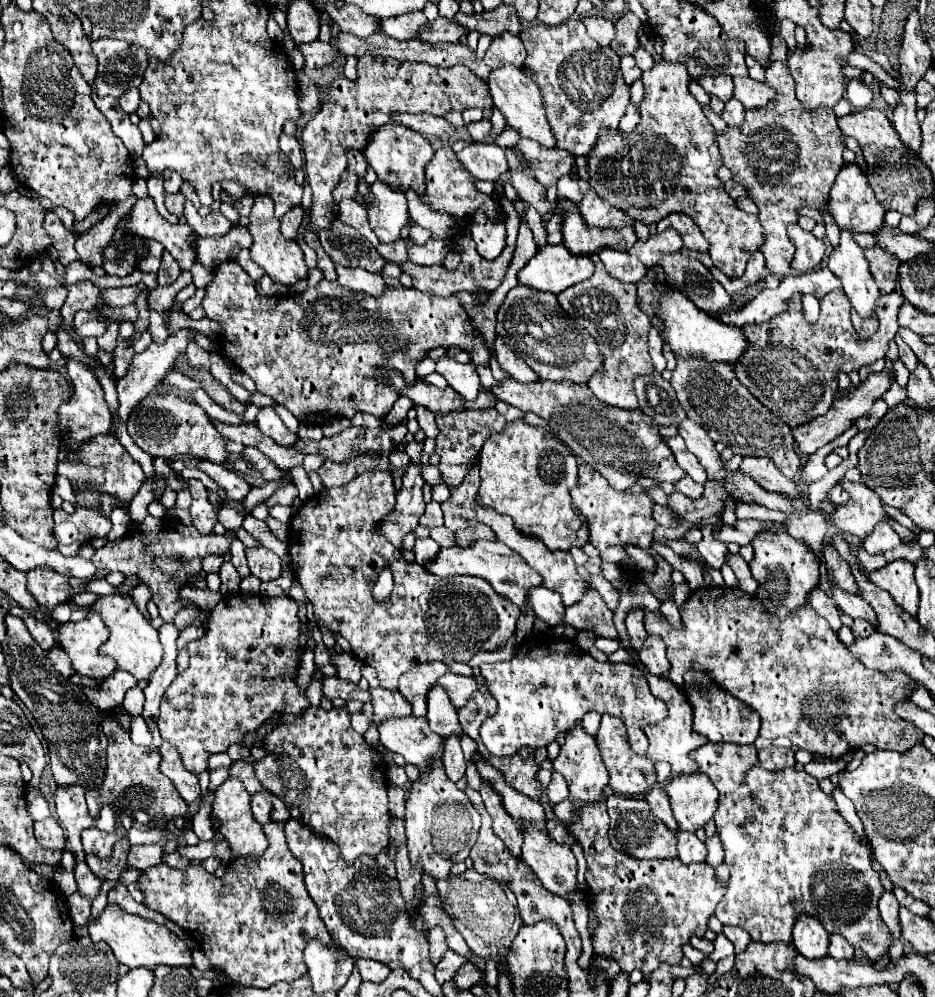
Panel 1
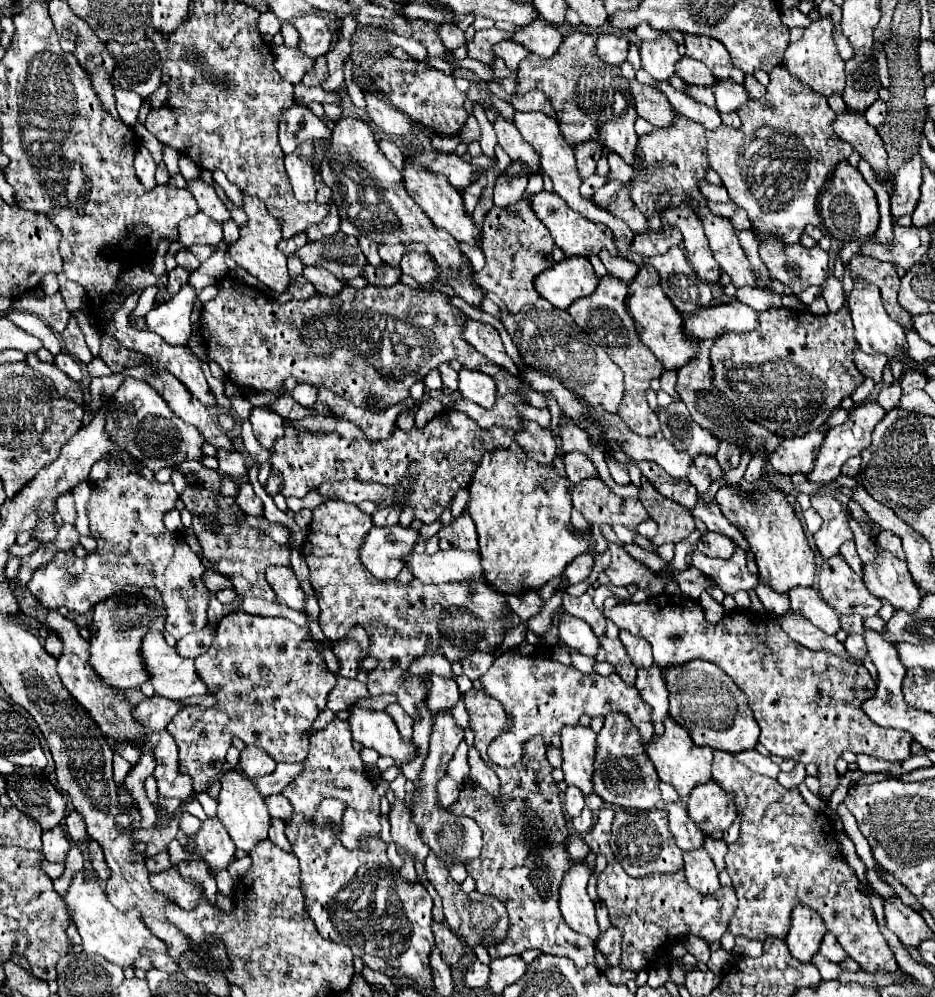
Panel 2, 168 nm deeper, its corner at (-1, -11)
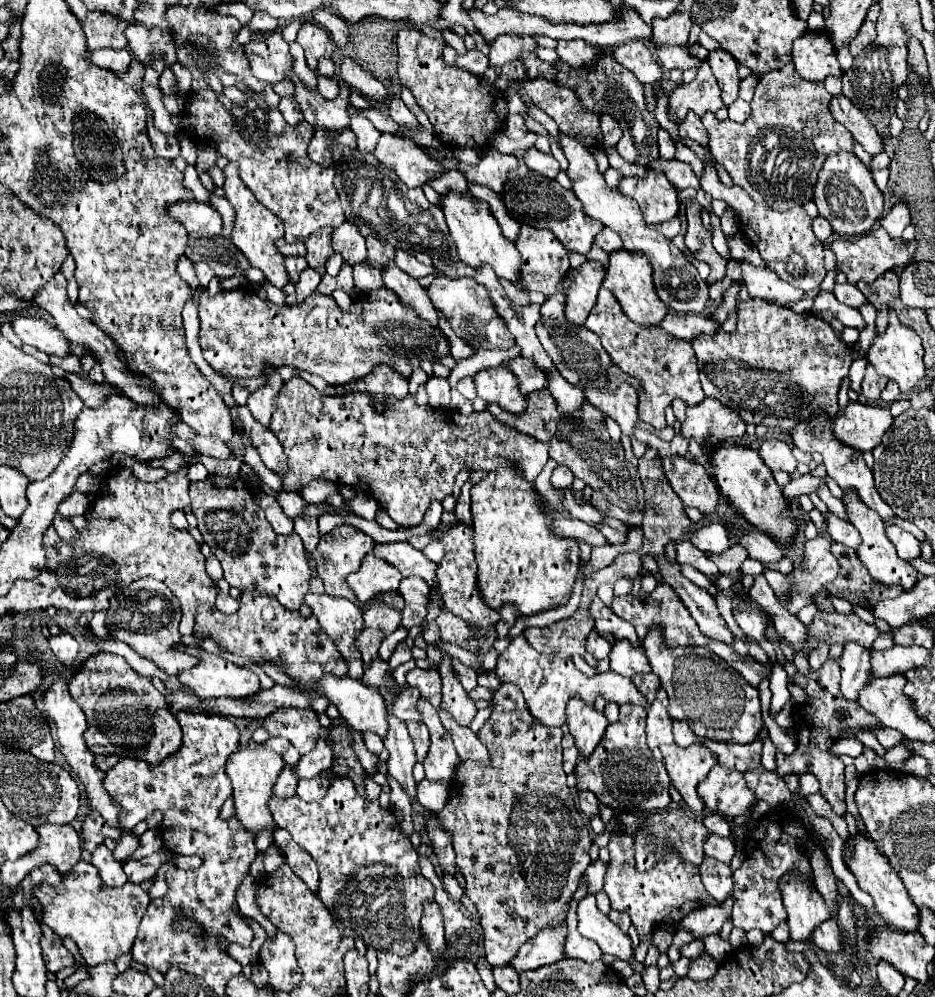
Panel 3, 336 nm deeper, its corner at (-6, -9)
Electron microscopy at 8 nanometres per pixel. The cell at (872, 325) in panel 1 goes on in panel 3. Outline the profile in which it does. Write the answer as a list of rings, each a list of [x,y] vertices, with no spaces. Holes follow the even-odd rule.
[[[868,364],[868,368],[866,368],[866,378],[862,380],[862,396],[864,398],[868,398],[868,400],[878,400],[880,398],[880,392],[884,390],[884,386],[886,386],[886,378],[882,378],[882,376],[878,376],[876,372],[874,372],[874,368]]]

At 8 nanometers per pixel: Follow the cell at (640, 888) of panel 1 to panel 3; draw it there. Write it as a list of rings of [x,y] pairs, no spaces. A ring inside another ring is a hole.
[[[630,812],[630,814],[620,816],[618,824],[624,824],[626,832],[622,836],[614,836],[608,844],[610,862],[608,862],[608,872],[604,878],[604,892],[608,894],[612,908],[620,910],[620,912],[628,912],[632,918],[632,924],[638,928],[640,936],[646,936],[656,926],[674,926],[678,920],[682,920],[682,916],[704,906],[706,902],[718,906],[718,902],[714,902],[710,896],[698,892],[702,886],[698,866],[682,862],[682,858],[678,858],[678,854],[670,852],[666,856],[666,860],[654,864],[646,872],[636,870],[634,838],[636,838],[636,832],[644,826],[644,822],[646,822],[644,814],[634,816]],[[692,896],[702,896],[702,898],[696,900]]]

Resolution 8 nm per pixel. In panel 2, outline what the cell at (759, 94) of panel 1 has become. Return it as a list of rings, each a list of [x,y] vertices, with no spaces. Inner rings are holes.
[[[721,80],[713,88],[719,112],[737,112],[743,104],[749,104],[749,94],[743,84],[733,84],[733,80]]]

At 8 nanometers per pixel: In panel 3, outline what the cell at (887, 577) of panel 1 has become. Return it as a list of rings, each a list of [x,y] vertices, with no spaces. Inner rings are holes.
[[[848,490],[848,492],[844,494],[842,502],[844,502],[844,508],[846,508],[846,512],[848,512],[850,524],[854,524],[854,526],[858,528],[858,532],[860,532],[862,546],[858,546],[856,554],[858,554],[858,558],[862,560],[862,564],[868,568],[870,576],[872,576],[874,580],[878,580],[878,582],[898,584],[898,586],[902,586],[904,590],[912,590],[912,588],[914,588],[914,582],[918,582],[918,572],[916,572],[906,560],[898,558],[894,544],[886,538],[886,532],[884,532],[884,530],[886,530],[886,524],[882,522],[882,518],[878,518],[878,512],[870,510],[870,508],[858,498],[858,494],[854,494],[854,490]]]

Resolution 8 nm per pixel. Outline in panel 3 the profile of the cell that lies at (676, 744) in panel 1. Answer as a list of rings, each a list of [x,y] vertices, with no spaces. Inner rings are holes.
[[[670,744],[670,746],[660,746],[660,752],[664,756],[664,764],[672,780],[672,786],[682,794],[690,810],[702,812],[706,806],[698,796],[696,786],[702,778],[706,778],[706,772],[710,772],[710,768],[716,764],[714,754],[700,744],[688,748]]]

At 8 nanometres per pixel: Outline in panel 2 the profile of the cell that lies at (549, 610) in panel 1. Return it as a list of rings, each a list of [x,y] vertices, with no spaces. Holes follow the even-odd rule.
[[[563,612],[557,620],[557,628],[559,628],[561,642],[565,642],[569,648],[575,648],[575,650],[579,650],[581,654],[587,654],[587,656],[597,654],[599,640],[593,634],[593,630],[589,628],[589,624],[585,624],[585,620]]]

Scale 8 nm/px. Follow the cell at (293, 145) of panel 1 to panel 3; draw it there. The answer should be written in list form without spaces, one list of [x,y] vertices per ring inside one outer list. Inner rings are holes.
[[[284,96],[282,100],[280,100],[280,112],[282,112],[282,116],[284,116],[284,120],[288,122],[288,124],[298,124],[300,120],[304,120],[302,118],[302,110],[300,110],[300,106],[296,104],[296,100],[292,98],[292,96]]]

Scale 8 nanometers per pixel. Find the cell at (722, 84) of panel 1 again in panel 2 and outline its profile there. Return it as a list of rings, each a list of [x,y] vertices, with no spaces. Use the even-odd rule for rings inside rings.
[[[683,56],[677,62],[677,72],[679,78],[683,78],[687,84],[693,86],[703,86],[703,88],[713,88],[713,84],[717,84],[717,78],[713,76],[713,72],[709,72],[709,68],[693,58]]]

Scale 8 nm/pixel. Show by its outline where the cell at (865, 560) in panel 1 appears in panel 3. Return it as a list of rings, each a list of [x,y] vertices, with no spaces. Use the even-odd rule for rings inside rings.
[[[826,512],[824,514],[826,518],[826,526],[828,526],[828,534],[834,538],[834,542],[840,542],[844,546],[850,546],[850,548],[858,548],[860,544],[860,534],[858,530],[848,522],[848,520],[842,520],[838,516],[834,516],[832,512]]]

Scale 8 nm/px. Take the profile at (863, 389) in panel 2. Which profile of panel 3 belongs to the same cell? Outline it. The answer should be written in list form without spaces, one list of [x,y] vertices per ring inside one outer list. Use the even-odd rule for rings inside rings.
[[[856,358],[852,362],[852,366],[850,366],[850,374],[848,374],[850,376],[850,388],[856,390],[858,394],[860,394],[860,382],[862,382],[862,378],[866,374],[866,366],[868,366],[866,358]]]

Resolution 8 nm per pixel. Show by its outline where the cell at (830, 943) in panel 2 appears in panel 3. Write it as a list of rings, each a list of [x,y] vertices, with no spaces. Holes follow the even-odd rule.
[[[830,918],[826,922],[822,922],[814,934],[812,934],[812,942],[822,948],[824,952],[832,954],[832,952],[838,952],[842,946],[840,946],[840,938],[838,938],[838,926],[836,922]]]

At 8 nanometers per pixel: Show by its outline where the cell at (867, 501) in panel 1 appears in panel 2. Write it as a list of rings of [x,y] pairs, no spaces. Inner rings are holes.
[[[815,494],[811,496],[811,506],[823,518],[823,526],[813,536],[819,552],[825,558],[839,554],[839,548],[845,540],[853,540],[853,530],[849,528],[851,514],[845,504],[841,504],[833,494]]]

